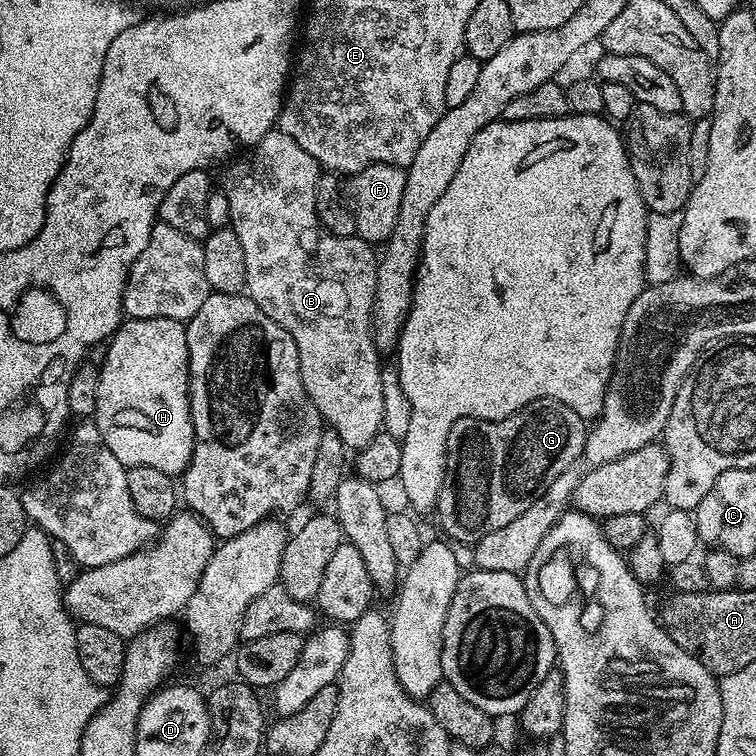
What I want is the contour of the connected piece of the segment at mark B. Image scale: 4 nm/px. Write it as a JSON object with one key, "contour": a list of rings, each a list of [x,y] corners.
{"contour":[[[279,130],[267,132],[257,144],[252,145],[250,150],[245,151],[236,159],[227,165],[229,168],[224,172],[222,191],[230,202],[230,226],[234,230],[234,234],[238,234],[238,242],[242,242],[242,254],[246,254],[246,282],[244,283],[246,295],[255,302],[258,310],[262,310],[262,314],[266,314],[266,318],[274,318],[274,322],[278,322],[278,326],[285,328],[294,338],[294,346],[298,346],[298,362],[300,363],[304,395],[310,397],[314,402],[314,406],[320,411],[320,419],[338,433],[345,448],[359,450],[370,446],[372,439],[380,433],[384,426],[382,386],[386,379],[385,373],[380,373],[382,356],[376,351],[376,343],[372,337],[372,304],[376,285],[377,253],[374,251],[373,245],[360,236],[335,236],[321,226],[316,213],[316,184],[322,179],[322,169],[317,160],[310,158],[310,154],[306,154],[306,150],[302,150],[302,146],[298,146],[298,142],[294,142],[294,138],[290,138]]]}

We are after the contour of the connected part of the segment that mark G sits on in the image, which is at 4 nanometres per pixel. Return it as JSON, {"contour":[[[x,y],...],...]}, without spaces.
{"contour":[[[535,400],[522,410],[501,420],[479,420],[478,418],[458,418],[448,431],[448,445],[444,447],[444,481],[438,494],[435,511],[440,512],[443,535],[449,541],[475,545],[490,530],[514,522],[531,504],[562,474],[581,459],[586,435],[586,421],[570,406],[557,400]]]}

